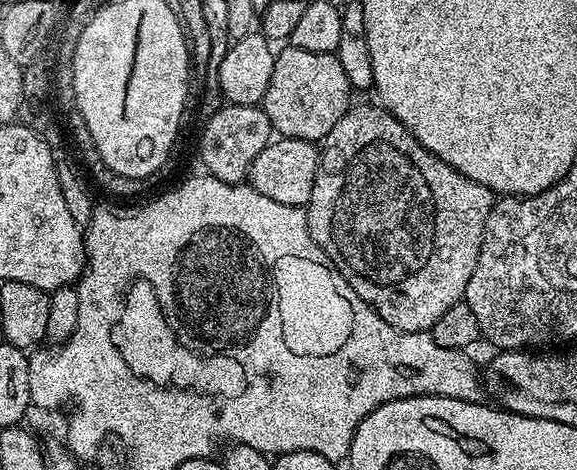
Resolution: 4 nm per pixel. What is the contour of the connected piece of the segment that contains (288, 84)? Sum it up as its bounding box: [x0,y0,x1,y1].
[263,45,351,143]

